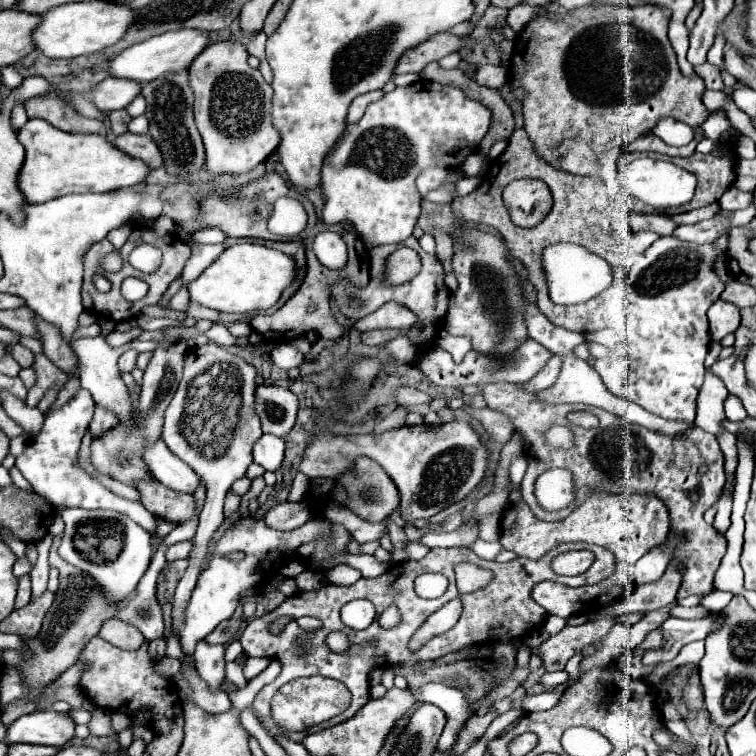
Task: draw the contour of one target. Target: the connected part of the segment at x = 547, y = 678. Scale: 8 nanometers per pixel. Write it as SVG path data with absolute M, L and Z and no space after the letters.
M561 670L561 672L545 672L541 676L541 684L543 686L545 684L565 684L567 680L569 680L569 674L565 670Z

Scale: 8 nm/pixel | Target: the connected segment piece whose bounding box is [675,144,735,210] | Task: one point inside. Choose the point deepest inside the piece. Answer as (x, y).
(714, 175)

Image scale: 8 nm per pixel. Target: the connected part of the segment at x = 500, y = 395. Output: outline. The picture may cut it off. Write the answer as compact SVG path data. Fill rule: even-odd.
M497 382L483 386L483 398L489 408L503 412L509 416L515 430L525 438L527 450L525 458L529 468L521 482L521 496L531 506L539 520L547 520L547 512L537 504L535 498L535 480L541 472L549 468L565 468L573 472L575 484L575 504L581 504L591 488L601 492L619 494L619 492L647 492L663 496L669 512L671 512L671 532L679 532L685 542L677 544L675 558L685 558L685 576L677 598L693 596L693 594L711 594L713 576L721 564L721 556L725 556L725 536L719 534L713 526L703 520L703 512L713 506L713 502L725 490L733 488L733 472L737 468L737 446L735 436L731 432L721 432L717 438L701 428L693 428L693 432L681 436L665 436L663 432L653 432L649 428L641 428L639 424L629 424L629 420L621 420L621 416L613 416L601 408L585 406L585 404L539 404L535 394L525 392L519 384ZM575 410L587 410L599 418L599 426L593 430L585 430L579 426L571 426L575 434L573 450L555 449L543 440L543 432L553 424L567 426L567 414ZM719 440L719 444L717 444ZM725 454L725 468L723 468ZM727 472L727 484L725 484Z

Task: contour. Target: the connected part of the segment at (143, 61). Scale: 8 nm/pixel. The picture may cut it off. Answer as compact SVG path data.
M187 28L187 30L175 30L175 32L165 32L159 36L153 36L145 42L133 44L127 50L123 50L121 54L117 54L111 62L109 62L109 74L117 76L117 78L131 78L137 80L141 84L147 84L163 74L169 72L183 72L191 66L191 62L201 54L201 50L205 46L209 46L213 42L211 32L205 30L197 30L197 28Z

